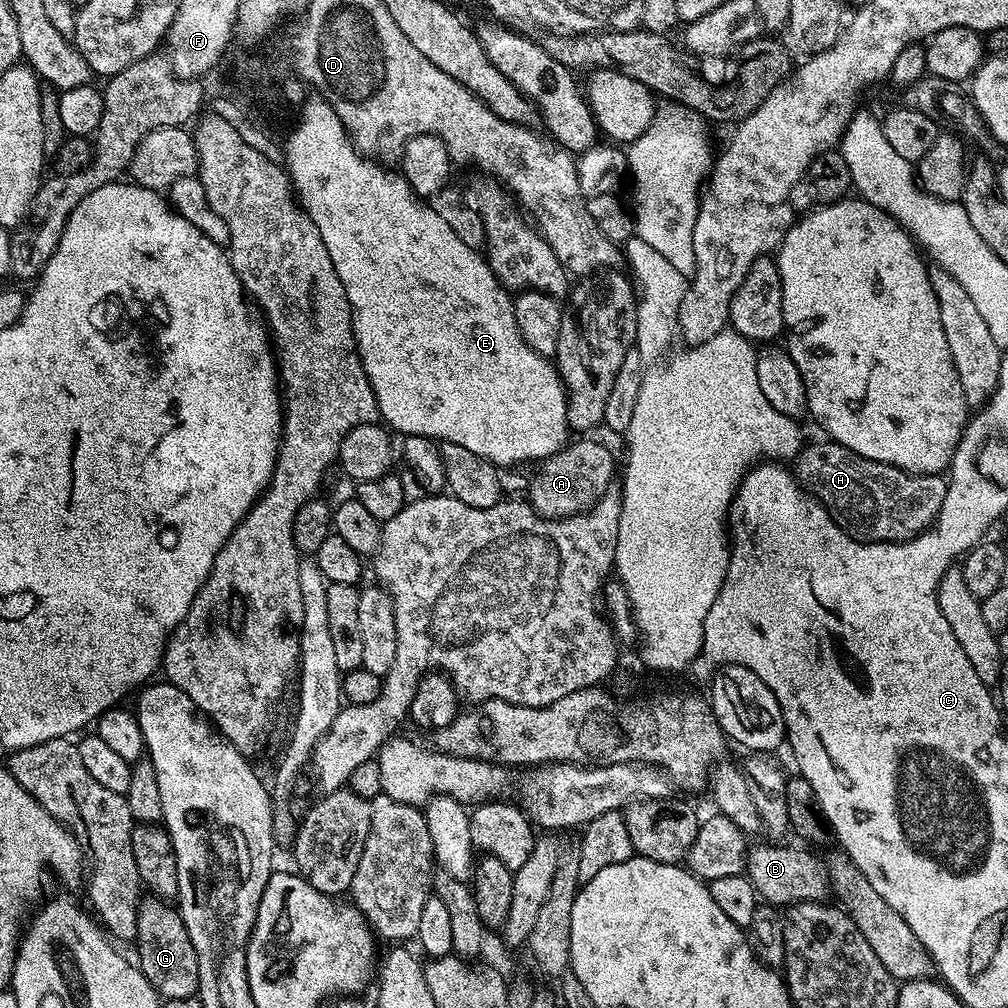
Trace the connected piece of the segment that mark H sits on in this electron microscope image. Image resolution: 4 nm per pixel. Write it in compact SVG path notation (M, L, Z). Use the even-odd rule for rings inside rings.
M805 443L801 447L800 453L794 457L794 475L800 487L809 492L848 535L870 544L903 544L935 525L936 516L942 510L942 502L946 502L948 481L943 475L914 476L911 472L895 468L893 464L866 458L841 444L823 443Z

